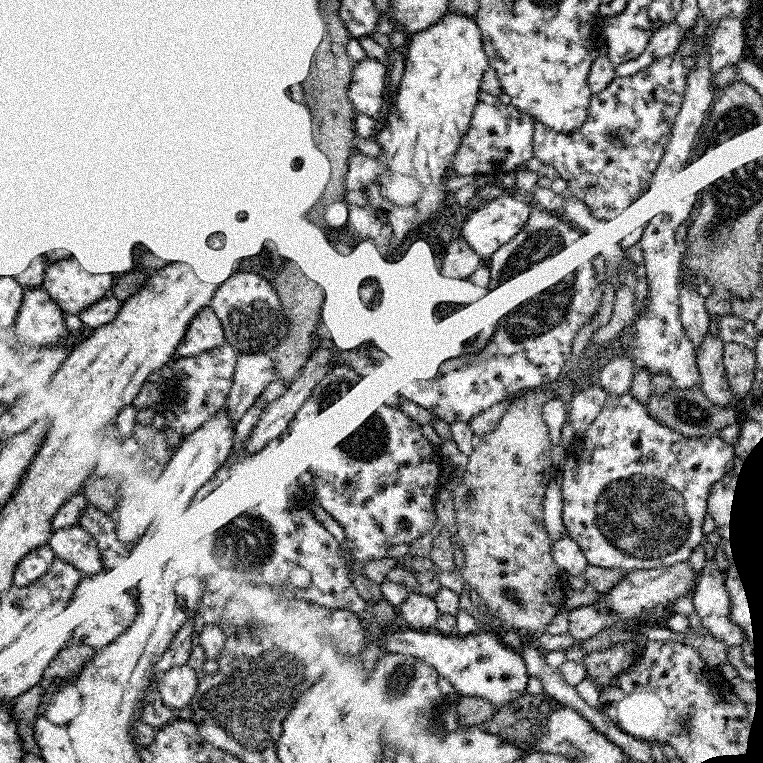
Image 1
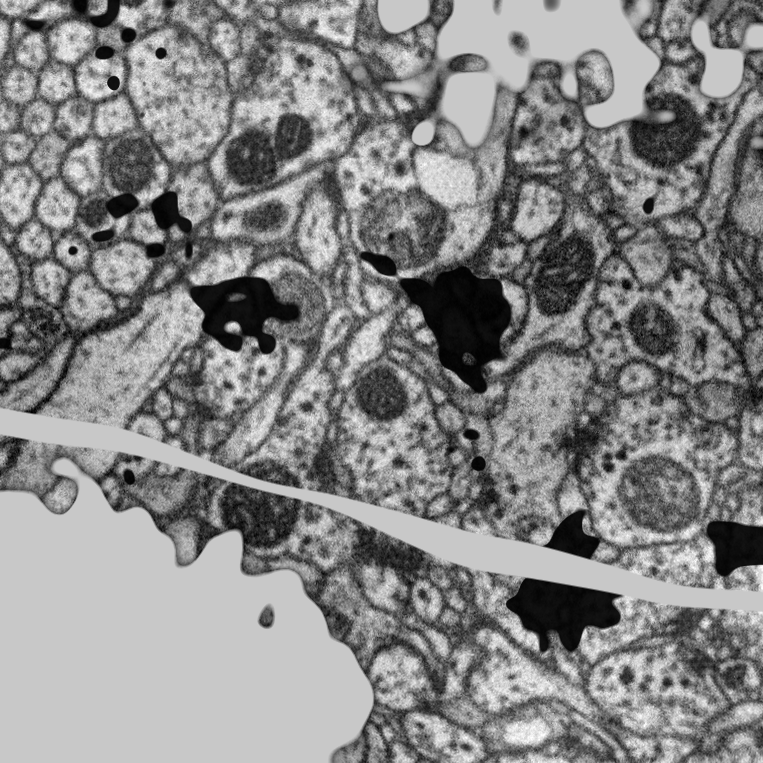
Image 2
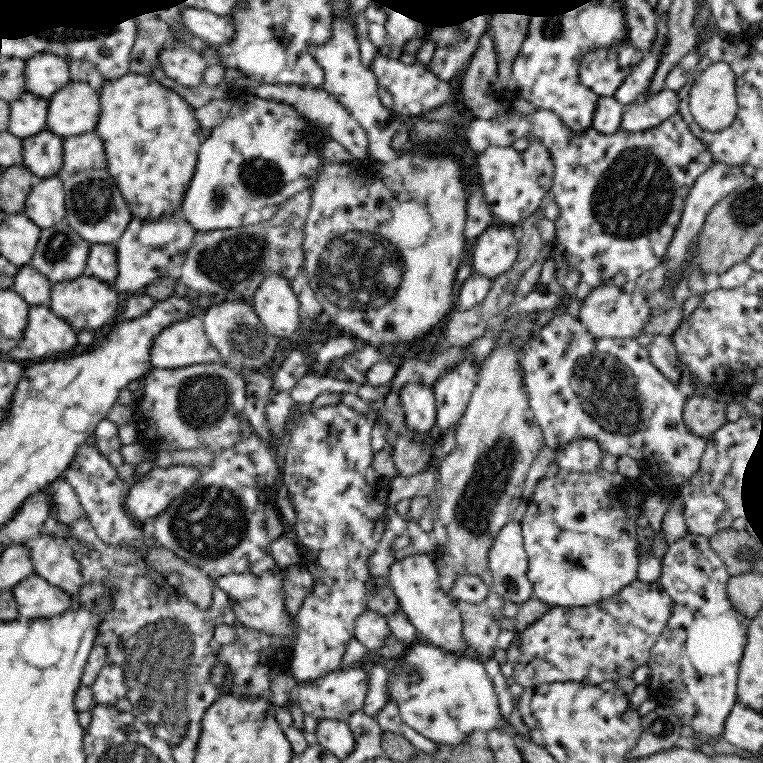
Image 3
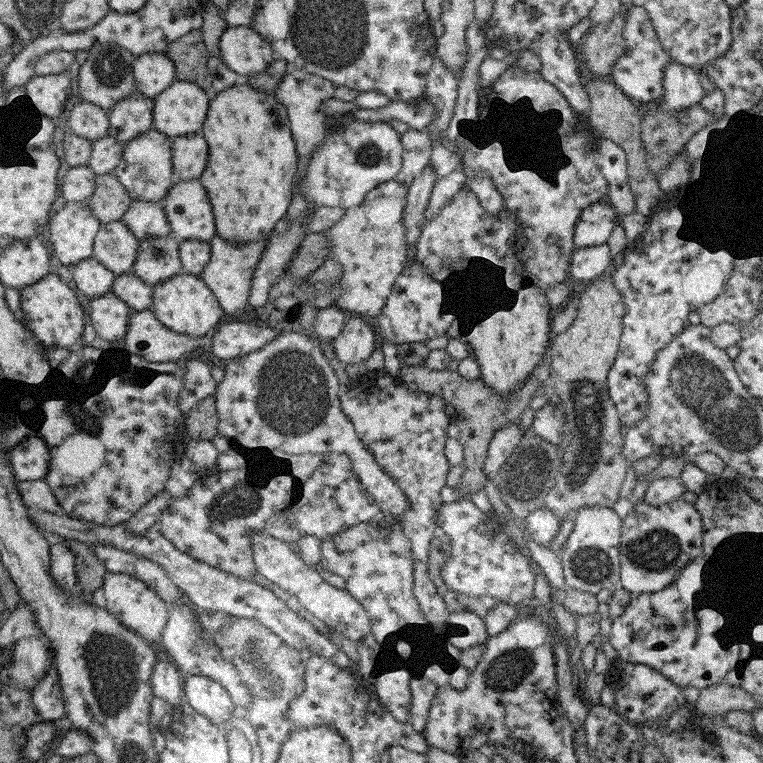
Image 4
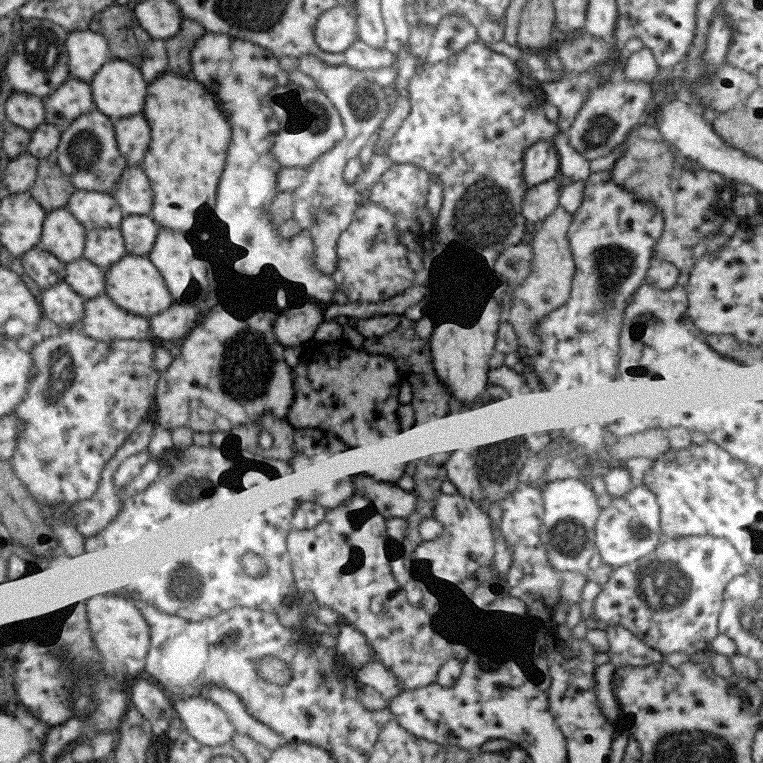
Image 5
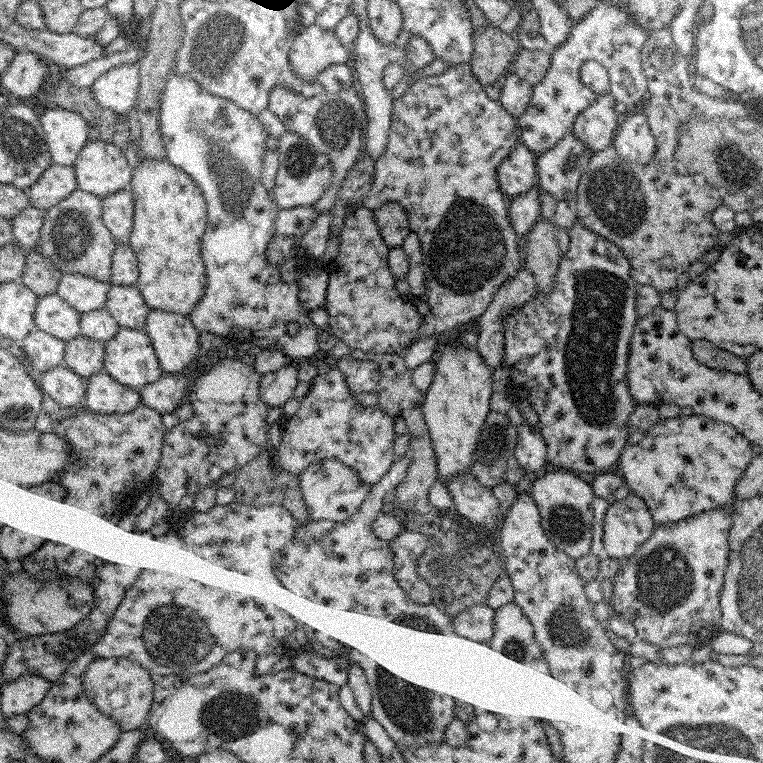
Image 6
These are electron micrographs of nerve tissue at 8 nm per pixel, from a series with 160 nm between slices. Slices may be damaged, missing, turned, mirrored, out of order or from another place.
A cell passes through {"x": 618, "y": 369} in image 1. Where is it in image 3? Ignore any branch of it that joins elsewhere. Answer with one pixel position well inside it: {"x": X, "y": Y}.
{"x": 583, "y": 455}

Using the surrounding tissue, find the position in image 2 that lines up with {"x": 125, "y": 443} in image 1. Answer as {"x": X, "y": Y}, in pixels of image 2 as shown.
{"x": 161, "y": 417}

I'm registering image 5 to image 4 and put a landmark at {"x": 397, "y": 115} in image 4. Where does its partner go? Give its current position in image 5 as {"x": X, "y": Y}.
{"x": 331, "y": 81}

